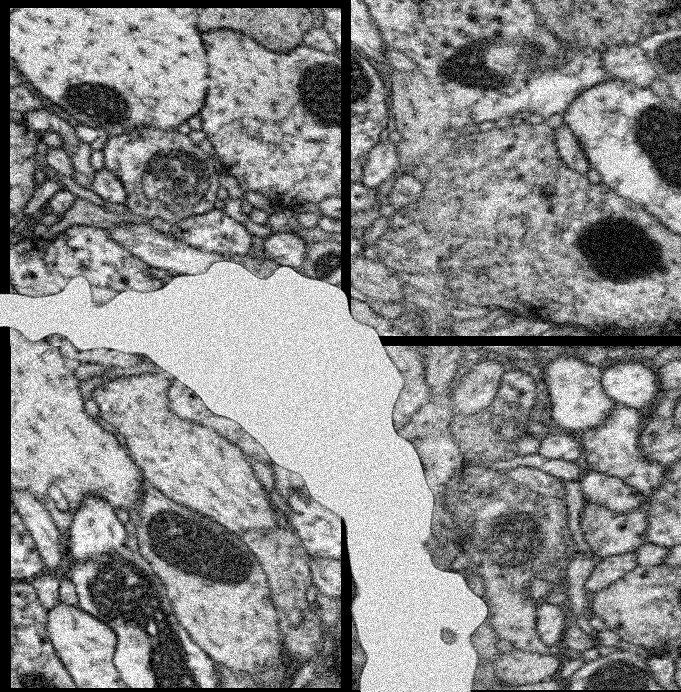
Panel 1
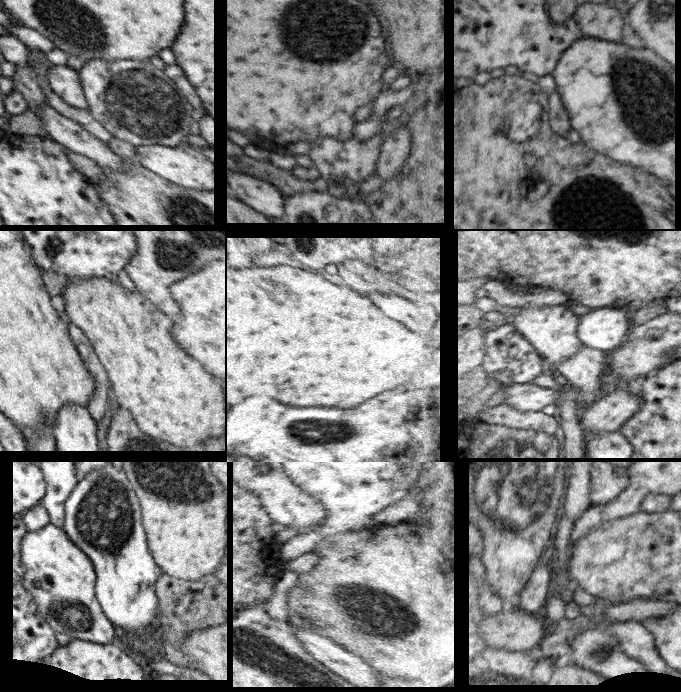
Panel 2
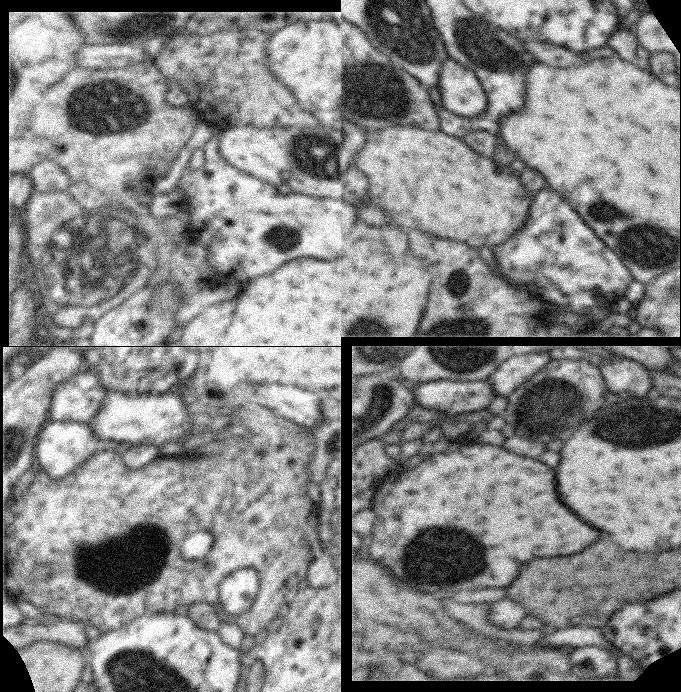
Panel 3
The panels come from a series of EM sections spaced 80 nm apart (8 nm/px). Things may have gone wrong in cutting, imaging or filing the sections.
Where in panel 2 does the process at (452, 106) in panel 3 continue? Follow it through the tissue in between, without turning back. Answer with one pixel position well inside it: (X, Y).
(75, 434)

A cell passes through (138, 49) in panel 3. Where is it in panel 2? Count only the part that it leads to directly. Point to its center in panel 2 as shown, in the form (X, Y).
(341, 662)

